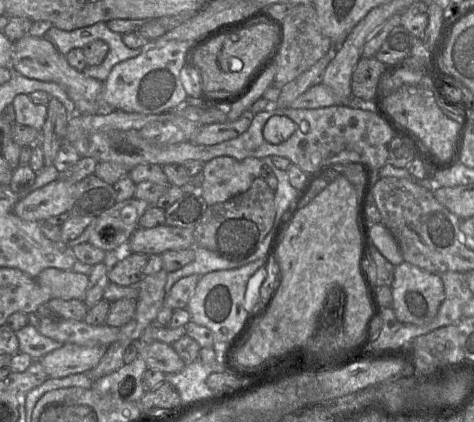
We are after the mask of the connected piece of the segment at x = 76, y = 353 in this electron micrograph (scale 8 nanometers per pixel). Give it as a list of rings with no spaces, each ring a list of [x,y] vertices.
[[[63,344],[46,354],[39,361],[48,378],[64,378],[72,374],[87,374],[95,368],[104,356],[107,347],[83,347],[76,344]]]

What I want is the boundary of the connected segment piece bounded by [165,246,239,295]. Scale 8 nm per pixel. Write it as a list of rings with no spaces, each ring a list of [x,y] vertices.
[[[193,246],[192,248],[194,250],[194,260],[181,269],[167,274],[165,284],[166,295],[173,285],[183,277],[190,275],[203,276],[204,274],[213,271],[239,268],[236,263],[223,258],[210,250],[199,246]]]

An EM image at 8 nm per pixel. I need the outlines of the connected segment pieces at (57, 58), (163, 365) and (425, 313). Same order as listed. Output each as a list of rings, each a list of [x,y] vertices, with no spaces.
[[[27,34],[13,42],[13,56],[11,69],[25,77],[45,82],[59,84],[74,102],[76,113],[79,114],[109,114],[116,110],[103,99],[103,82],[86,76],[83,72],[73,68],[66,56],[61,54],[47,37],[36,37]]]
[[[139,339],[132,343],[137,348],[137,355],[144,359],[147,369],[157,369],[165,374],[175,374],[181,372],[186,366],[170,344],[156,340],[147,344],[141,343]]]
[[[405,261],[395,266],[391,290],[392,310],[397,320],[404,324],[425,325],[429,323],[436,316],[445,299],[444,285],[439,274],[428,272]]]

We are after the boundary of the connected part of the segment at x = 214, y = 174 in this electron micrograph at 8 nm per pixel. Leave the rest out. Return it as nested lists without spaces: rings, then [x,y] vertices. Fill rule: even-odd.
[[[220,156],[204,163],[200,194],[208,206],[225,202],[247,191],[260,176],[263,161],[255,157],[242,160]]]

